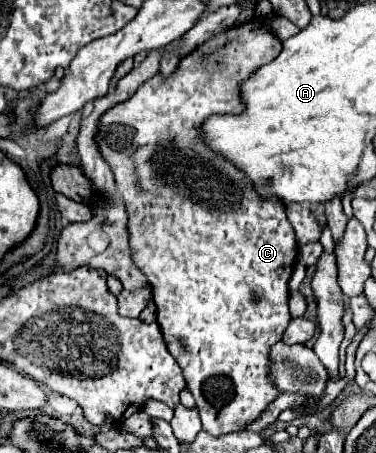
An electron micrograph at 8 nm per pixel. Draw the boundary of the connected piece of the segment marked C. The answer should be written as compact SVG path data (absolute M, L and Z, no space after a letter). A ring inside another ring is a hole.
M254 19L254 21L248 21L240 27L232 27L230 31L216 35L214 39L206 41L202 47L194 49L190 55L180 59L178 69L168 79L154 75L142 87L138 87L134 97L130 97L128 101L118 103L112 109L108 109L100 117L98 131L96 131L96 137L94 137L96 145L102 153L102 159L110 165L110 169L114 173L116 189L126 203L132 259L140 267L140 271L146 275L146 279L152 287L154 303L158 307L156 309L158 325L162 329L164 343L166 343L168 351L172 353L172 357L182 367L182 373L186 377L186 387L192 391L192 395L196 399L196 407L198 407L200 417L202 417L202 429L208 431L210 435L242 431L246 427L246 423L254 421L266 409L266 405L270 401L274 401L274 397L278 397L276 387L268 379L268 351L270 351L270 345L274 341L282 339L282 333L286 331L286 327L292 319L290 311L288 311L288 281L292 277L292 267L294 267L296 257L298 257L298 245L296 245L296 239L294 239L294 229L286 219L284 203L278 201L278 199L268 199L268 201L258 199L258 195L254 195L254 189L250 187L250 179L242 179L242 175L238 175L238 171L234 171L234 167L226 167L226 163L218 163L218 159L210 159L210 155L206 155L206 147L202 147L202 143L194 143L194 135L198 135L196 129L208 115L242 111L242 103L240 103L240 95L238 95L238 83L242 79L248 79L258 67L270 63L278 55L280 49L282 49L282 43L270 31L266 21ZM254 293L258 295L258 301L252 301Z

